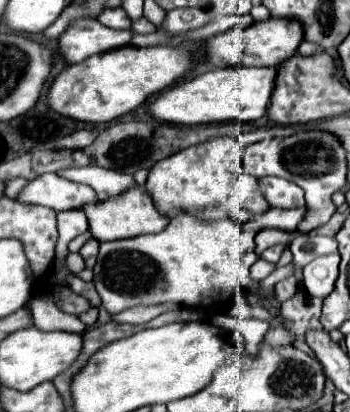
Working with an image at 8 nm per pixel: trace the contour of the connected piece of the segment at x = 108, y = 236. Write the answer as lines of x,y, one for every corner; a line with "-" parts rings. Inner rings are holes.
137,186
113,196
113,200
105,200
105,202
97,202
97,204
85,204
83,212
87,214
89,230
93,232
95,240
99,240
99,242
161,232
161,228
165,228
167,222
169,222
169,218
161,216
155,210
151,196
147,192
143,192
141,188
137,188

